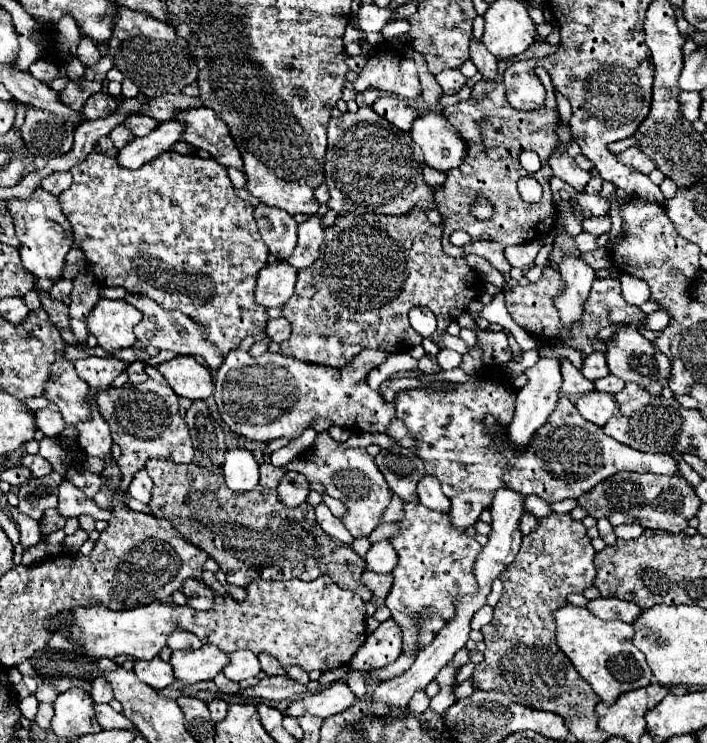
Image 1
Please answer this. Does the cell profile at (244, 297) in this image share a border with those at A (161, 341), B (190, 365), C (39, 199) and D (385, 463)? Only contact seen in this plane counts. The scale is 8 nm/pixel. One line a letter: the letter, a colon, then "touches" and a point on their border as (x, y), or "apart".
A: touches (182, 313)
B: apart
C: touches (67, 220)
D: apart

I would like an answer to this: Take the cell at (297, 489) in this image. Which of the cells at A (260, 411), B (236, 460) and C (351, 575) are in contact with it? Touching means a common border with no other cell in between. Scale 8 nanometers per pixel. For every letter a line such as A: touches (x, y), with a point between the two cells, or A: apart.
A: apart
B: apart
C: touches (285, 503)

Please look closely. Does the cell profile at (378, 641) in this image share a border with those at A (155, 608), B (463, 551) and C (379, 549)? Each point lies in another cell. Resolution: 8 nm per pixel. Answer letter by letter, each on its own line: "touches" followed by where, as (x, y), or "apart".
A: touches (359, 647)
B: touches (400, 631)
C: apart

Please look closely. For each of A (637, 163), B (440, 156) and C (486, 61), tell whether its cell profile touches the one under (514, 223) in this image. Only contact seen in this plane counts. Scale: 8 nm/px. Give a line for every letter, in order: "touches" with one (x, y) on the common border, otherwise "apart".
A: apart
B: touches (459, 136)
C: touches (494, 76)

